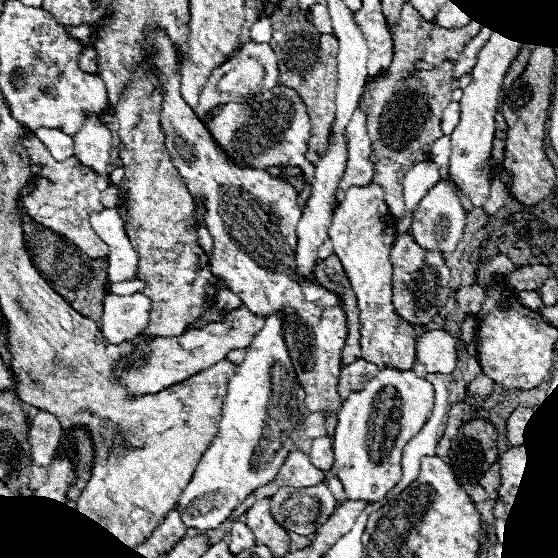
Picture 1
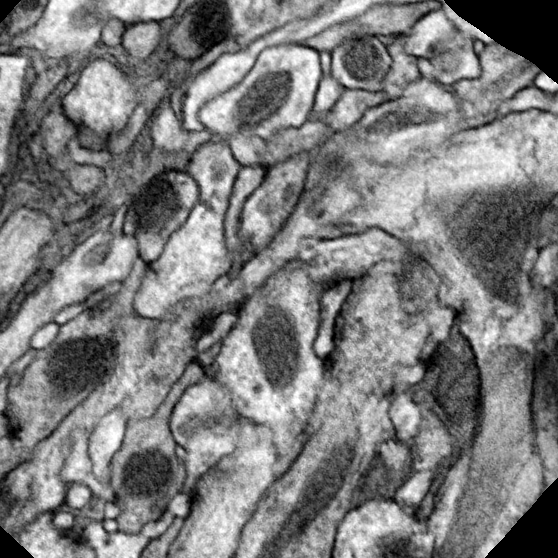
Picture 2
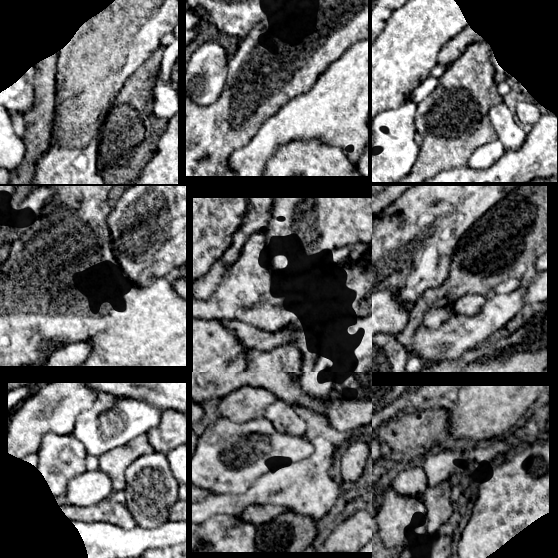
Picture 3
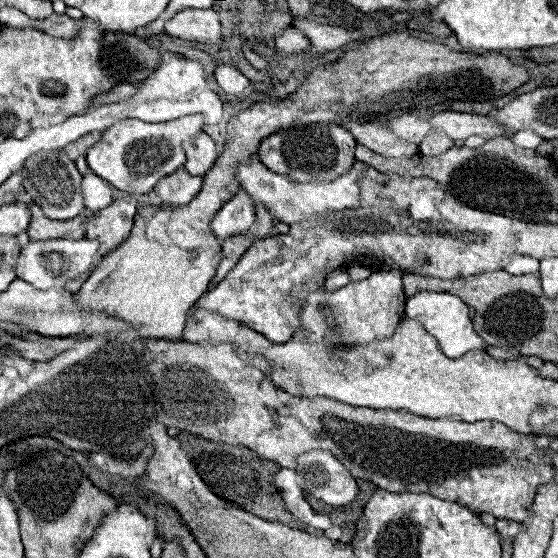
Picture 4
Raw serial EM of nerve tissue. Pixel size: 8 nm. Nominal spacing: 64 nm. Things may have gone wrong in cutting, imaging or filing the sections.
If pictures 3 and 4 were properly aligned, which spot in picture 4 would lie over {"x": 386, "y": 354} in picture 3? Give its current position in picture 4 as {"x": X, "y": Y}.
{"x": 337, "y": 150}

